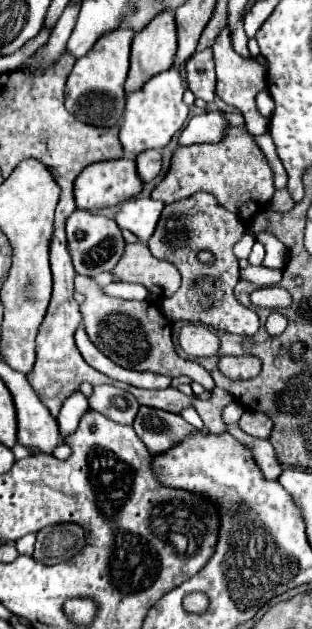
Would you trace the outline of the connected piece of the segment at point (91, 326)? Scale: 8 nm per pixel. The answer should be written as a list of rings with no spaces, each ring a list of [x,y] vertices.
[[[76,277],[76,291],[86,295],[86,301],[80,305],[82,323],[90,341],[114,363],[134,371],[154,371],[166,377],[186,375],[192,381],[200,383],[206,391],[214,387],[212,377],[194,361],[182,359],[174,351],[174,343],[170,337],[170,321],[162,315],[162,311],[152,301],[126,301],[118,297],[110,297],[102,291],[102,287],[92,277]]]

